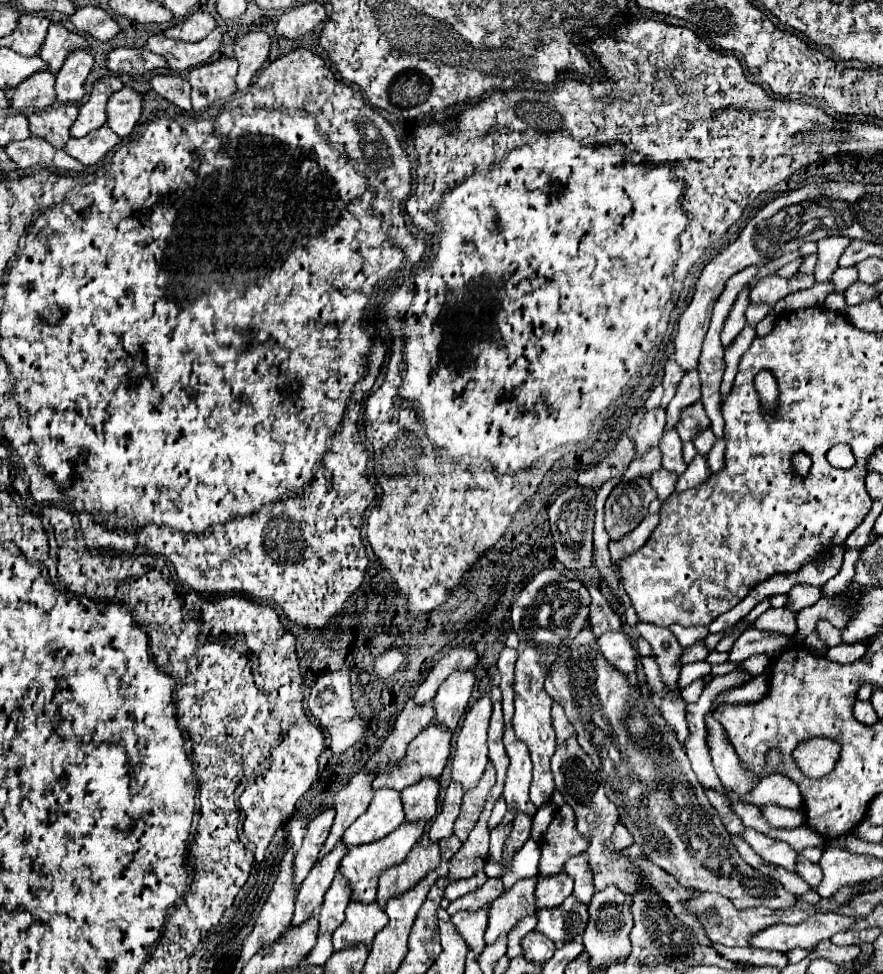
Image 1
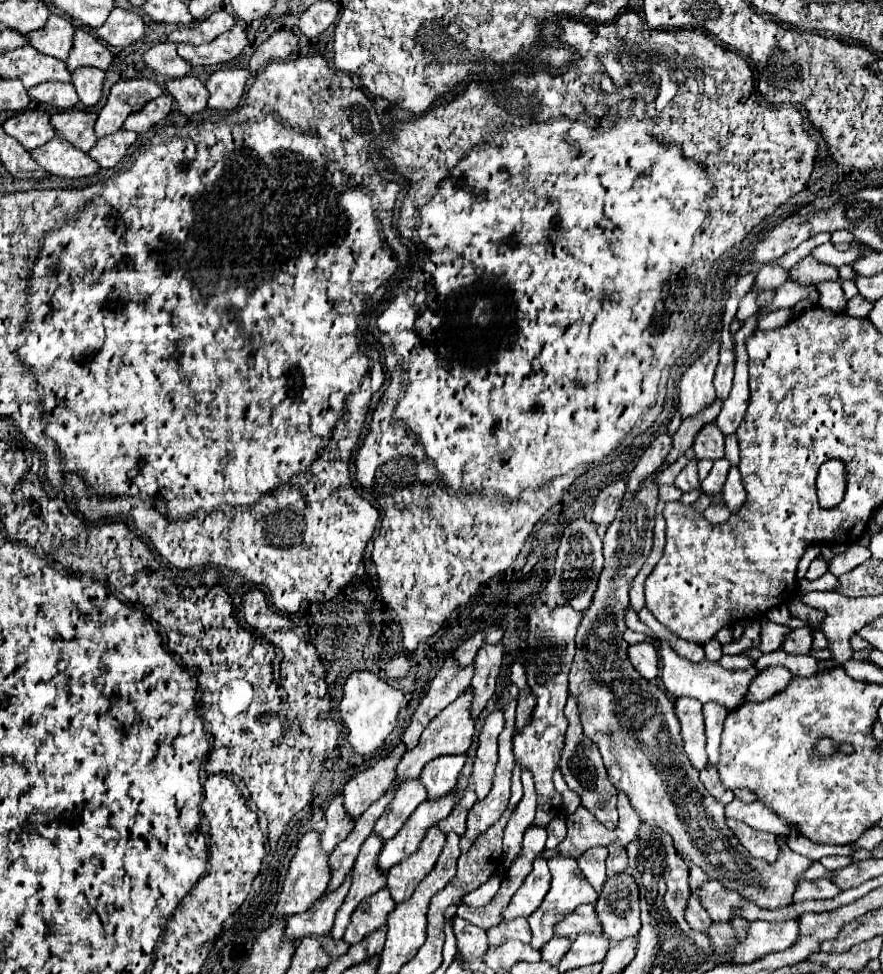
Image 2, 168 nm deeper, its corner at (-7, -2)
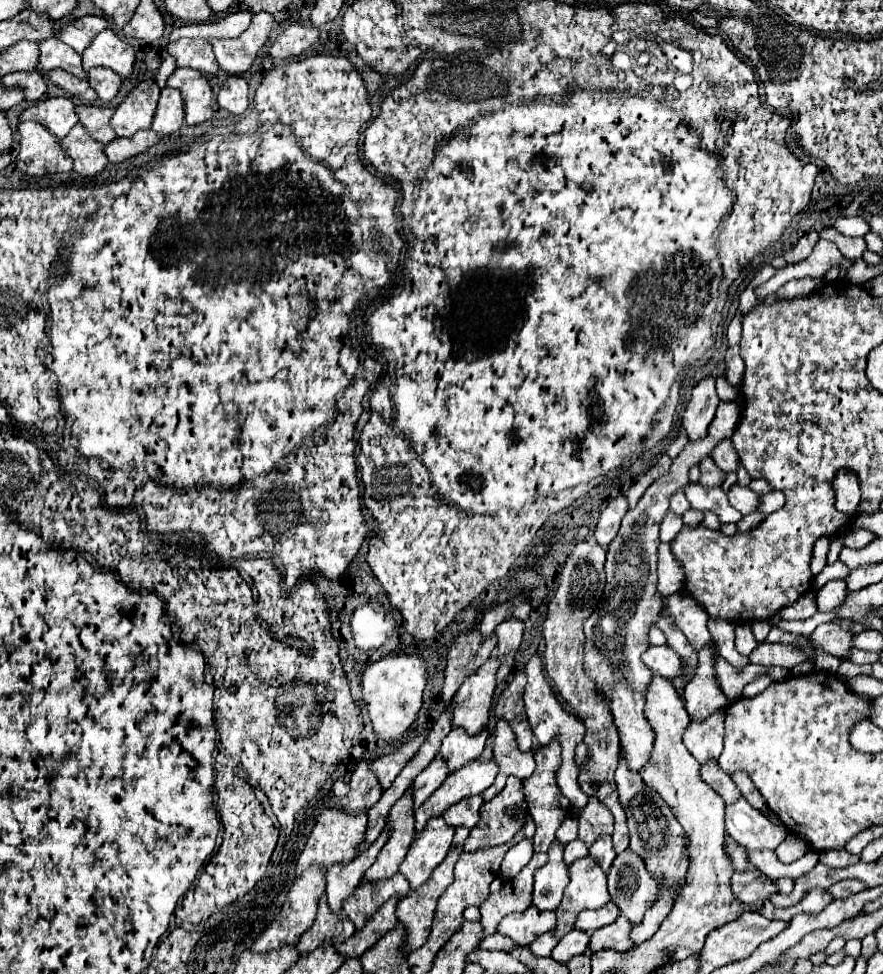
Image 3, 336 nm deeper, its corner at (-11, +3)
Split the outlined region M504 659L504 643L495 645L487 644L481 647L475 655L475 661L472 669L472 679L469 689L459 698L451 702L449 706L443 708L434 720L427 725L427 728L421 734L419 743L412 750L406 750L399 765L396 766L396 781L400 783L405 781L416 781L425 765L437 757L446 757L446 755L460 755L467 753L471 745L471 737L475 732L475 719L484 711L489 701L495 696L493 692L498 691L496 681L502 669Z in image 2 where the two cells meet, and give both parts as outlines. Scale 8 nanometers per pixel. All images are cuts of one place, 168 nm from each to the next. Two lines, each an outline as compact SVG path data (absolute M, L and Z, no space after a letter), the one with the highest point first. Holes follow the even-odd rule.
M503 642L495 645L487 644L481 647L475 655L469 686L472 693L471 718L478 718L486 706L489 705L489 701L495 698L493 692L498 691L496 681L502 669L503 659Z
M471 689L466 690L459 698L443 708L434 720L427 725L421 734L419 743L412 750L406 750L399 765L396 766L396 781L416 781L425 765L437 757L446 755L460 755L467 753L471 745L471 737L475 732L475 719L470 716L472 693Z

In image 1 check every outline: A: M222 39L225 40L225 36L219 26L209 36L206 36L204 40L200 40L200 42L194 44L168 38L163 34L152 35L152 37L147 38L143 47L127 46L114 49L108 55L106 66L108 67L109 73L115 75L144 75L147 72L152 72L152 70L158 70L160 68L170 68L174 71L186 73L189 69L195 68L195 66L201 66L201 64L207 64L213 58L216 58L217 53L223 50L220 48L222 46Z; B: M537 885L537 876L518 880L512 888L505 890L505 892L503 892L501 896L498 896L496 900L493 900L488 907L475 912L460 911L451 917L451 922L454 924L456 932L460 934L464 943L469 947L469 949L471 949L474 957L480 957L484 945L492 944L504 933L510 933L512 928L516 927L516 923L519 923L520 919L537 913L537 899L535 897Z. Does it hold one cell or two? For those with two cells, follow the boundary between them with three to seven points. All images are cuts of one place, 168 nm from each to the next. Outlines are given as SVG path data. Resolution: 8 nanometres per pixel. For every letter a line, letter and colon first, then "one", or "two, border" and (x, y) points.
A: two, border (144, 46), (155, 53), (159, 53), (169, 67)
B: two, border (487, 907), (487, 921), (483, 935), (485, 944)

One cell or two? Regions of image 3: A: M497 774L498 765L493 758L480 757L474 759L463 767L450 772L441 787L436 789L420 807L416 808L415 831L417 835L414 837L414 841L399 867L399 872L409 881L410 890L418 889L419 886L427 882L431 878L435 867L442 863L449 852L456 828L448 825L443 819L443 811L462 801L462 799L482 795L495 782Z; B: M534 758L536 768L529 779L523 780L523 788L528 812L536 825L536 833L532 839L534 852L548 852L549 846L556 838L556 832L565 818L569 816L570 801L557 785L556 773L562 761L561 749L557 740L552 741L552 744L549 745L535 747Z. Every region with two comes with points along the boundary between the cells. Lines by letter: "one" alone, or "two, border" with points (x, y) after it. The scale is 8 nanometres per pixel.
A: two, border (441, 816), (432, 817), (417, 834)
B: one

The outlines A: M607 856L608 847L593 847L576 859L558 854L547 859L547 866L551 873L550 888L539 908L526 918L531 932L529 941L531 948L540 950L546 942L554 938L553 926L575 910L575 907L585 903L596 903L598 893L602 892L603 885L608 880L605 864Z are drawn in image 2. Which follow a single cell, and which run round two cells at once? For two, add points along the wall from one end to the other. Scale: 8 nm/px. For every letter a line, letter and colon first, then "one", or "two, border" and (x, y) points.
A: two, border (576, 859), (577, 867), (582, 876), (597, 893)

